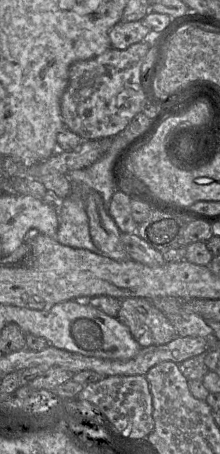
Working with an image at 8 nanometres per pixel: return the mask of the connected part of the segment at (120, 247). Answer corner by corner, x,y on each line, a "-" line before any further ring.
86,190
85,209
89,220
90,236
101,254
117,261
132,260
120,239
120,229
109,215
97,191

